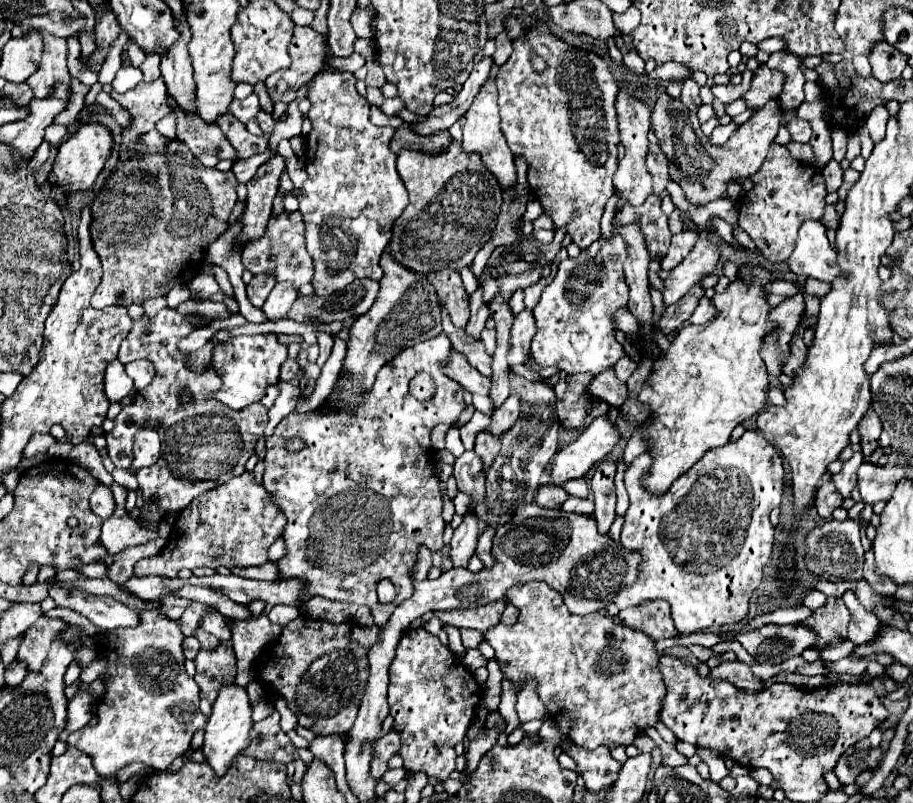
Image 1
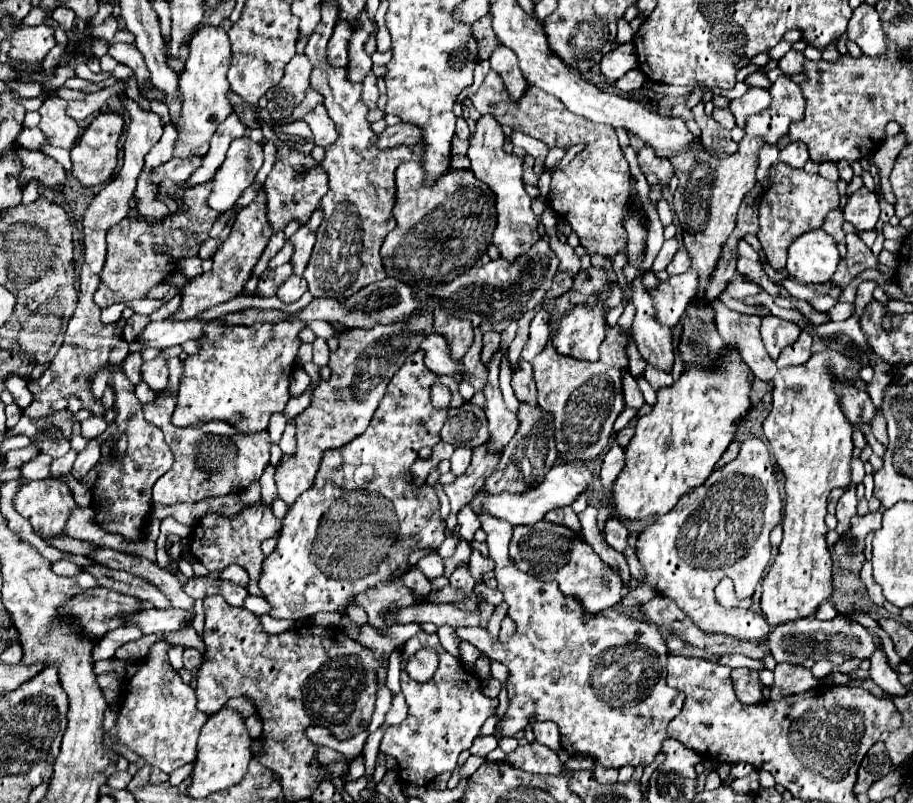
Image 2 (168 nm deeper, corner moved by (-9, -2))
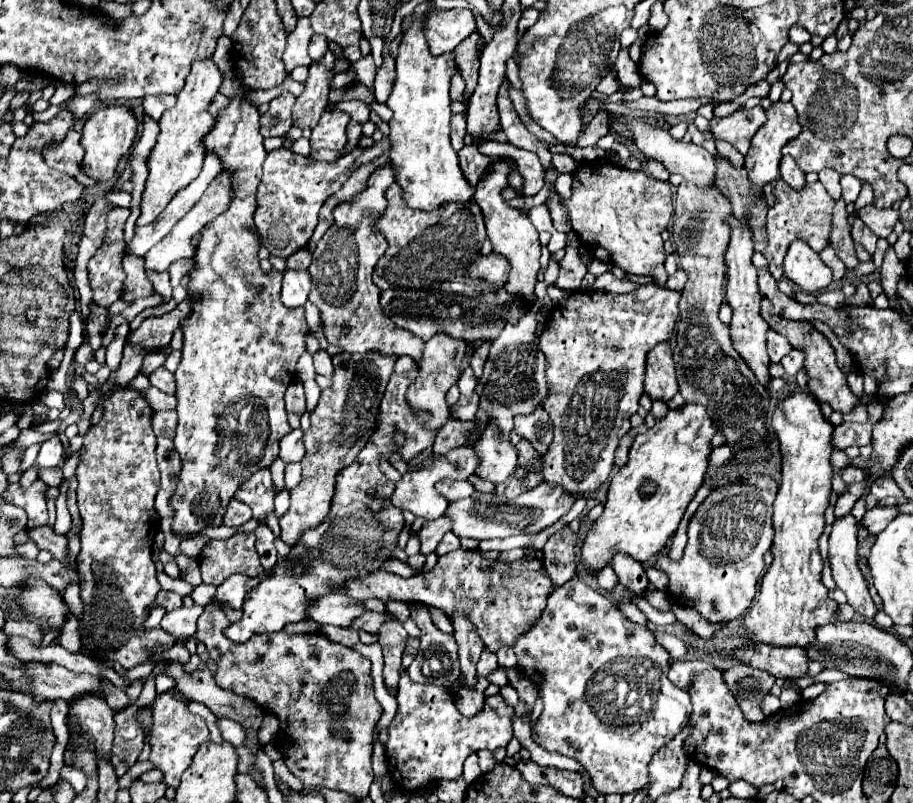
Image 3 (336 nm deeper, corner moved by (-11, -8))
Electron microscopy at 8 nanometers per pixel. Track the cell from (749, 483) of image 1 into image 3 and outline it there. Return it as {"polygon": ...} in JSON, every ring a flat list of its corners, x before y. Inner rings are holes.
{"polygon":[[760,473,740,477,724,487,714,489,700,503,698,511,690,517,688,545,684,549,682,559,674,561,666,553,656,557,654,567,668,575,666,593,670,593,676,603,696,609,710,623,722,623,722,621,732,621,742,617,756,595,756,585,760,577,754,575,752,567,746,567,740,563,760,563,760,575,764,573,764,567,766,567,764,553,772,547,772,539,774,539,774,527,770,525,770,521,772,521,772,503,776,499,776,493,778,493,778,485,774,483,774,479]]}

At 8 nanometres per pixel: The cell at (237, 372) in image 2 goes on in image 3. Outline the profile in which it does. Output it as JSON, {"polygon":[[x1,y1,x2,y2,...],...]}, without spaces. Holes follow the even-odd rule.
{"polygon":[[232,99,230,105,224,111,220,111,218,121,216,121,216,127,214,127,212,133,208,133,208,139,206,139,206,149,216,151,224,159,224,169,234,171,234,201,230,203,230,207,228,207,228,211,224,215,220,215,218,219,210,221,204,227,204,231,202,231,202,241,198,243,196,255,194,255,194,259,198,263,198,269,194,273,190,273,190,285,188,285,188,295,190,297,196,297,196,301,192,305,192,315,186,321,182,321,184,347,182,347,182,361,180,361,178,369,176,369,176,397,178,397,176,411,178,411,178,427,176,427,176,437,174,437,174,447,176,447,176,451,182,457,182,473,180,473,180,481,178,481,176,493,172,497,172,507,176,511,172,529,174,529,174,533,180,539,184,539,188,533,202,531,208,525,222,525,222,517,224,517,226,505,234,497,236,487,244,479,248,479,248,475,252,475,254,471,258,471,260,467,270,465,274,461,274,457,278,455,280,437,284,437,286,433,292,431,292,427,288,423,288,417,286,417,286,409,284,409,284,393,286,393,286,387,290,385,290,381,296,377,296,363,298,363,300,355,306,351,308,325,304,321,304,307,288,309,288,307,282,305,282,301,280,301,280,281,282,281,282,273,276,271,276,269,272,269,266,275,258,267,258,245,260,243,258,243,258,231,254,227,252,215,254,215,254,209,256,209,256,189,258,189,258,183,260,183,262,163,266,159,266,149,262,145,262,135,258,133,258,117,260,115,258,115,258,109,254,105,250,105,248,101]]}

